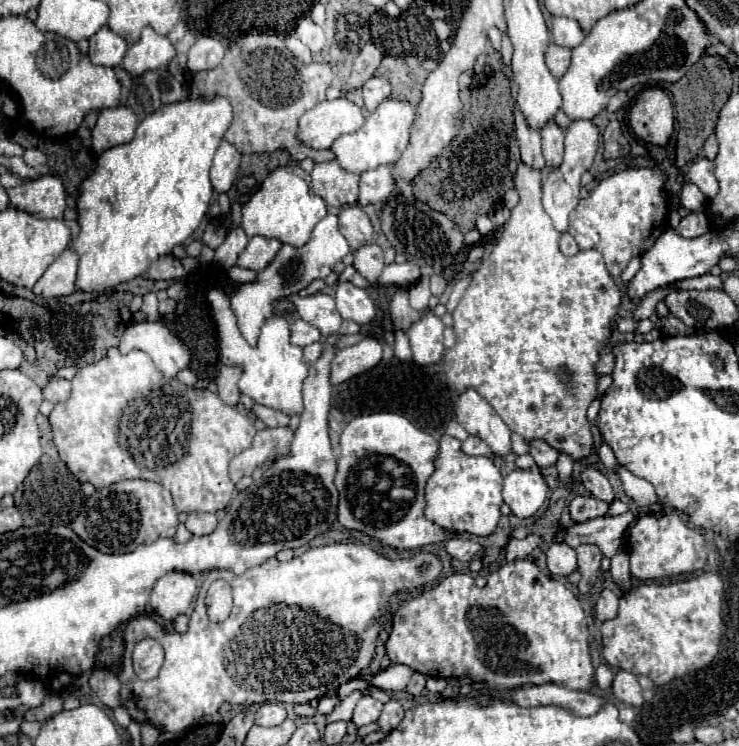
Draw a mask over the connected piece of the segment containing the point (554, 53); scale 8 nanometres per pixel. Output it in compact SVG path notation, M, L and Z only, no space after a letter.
M554 42L548 44L548 48L546 48L546 64L548 64L550 72L554 72L556 78L566 74L568 66L570 66L570 54L572 54L570 48L558 46Z

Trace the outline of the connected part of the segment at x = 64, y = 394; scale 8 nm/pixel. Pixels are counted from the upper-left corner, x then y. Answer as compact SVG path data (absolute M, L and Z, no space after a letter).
M52 376L42 392L44 392L46 400L50 400L54 404L62 402L62 400L66 400L70 396L70 380L60 378L60 376Z

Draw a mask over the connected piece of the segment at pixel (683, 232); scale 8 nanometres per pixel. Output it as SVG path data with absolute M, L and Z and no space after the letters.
M692 212L692 214L684 216L684 218L680 220L680 226L676 228L676 232L678 232L680 236L684 236L684 238L702 236L702 234L706 234L708 230L710 230L708 218L706 218L706 214L702 214L702 212Z

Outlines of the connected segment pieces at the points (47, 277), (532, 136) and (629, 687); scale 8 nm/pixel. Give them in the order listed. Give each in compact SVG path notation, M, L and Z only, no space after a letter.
M66 248L58 260L54 260L42 278L34 284L32 292L44 298L50 296L66 296L77 291L76 274L78 274L78 254L72 248Z
M514 108L514 120L516 120L516 136L522 152L522 162L534 168L544 168L544 156L540 150L540 130L530 128L526 116L518 108Z
M620 670L616 676L614 676L614 682L612 682L612 690L614 690L614 696L628 704L628 706L634 706L634 708L640 708L644 704L644 698L642 698L642 688L636 680L636 676L632 672L626 672L626 670Z

